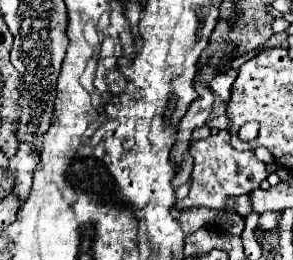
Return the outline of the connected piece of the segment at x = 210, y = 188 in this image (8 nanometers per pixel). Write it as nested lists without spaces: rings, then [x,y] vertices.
[[[219,130],[217,136],[209,136],[207,140],[191,142],[189,152],[195,158],[195,168],[191,174],[189,196],[183,202],[179,202],[181,210],[189,208],[189,206],[225,208],[225,202],[229,198],[237,198],[241,194],[251,194],[255,188],[259,188],[261,180],[267,178],[265,164],[259,162],[253,152],[237,152],[229,144],[229,132],[227,130]]]

